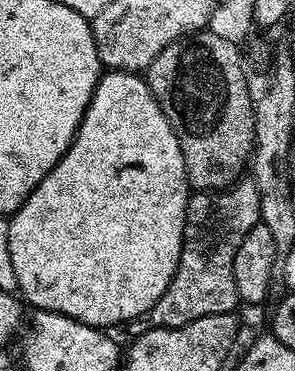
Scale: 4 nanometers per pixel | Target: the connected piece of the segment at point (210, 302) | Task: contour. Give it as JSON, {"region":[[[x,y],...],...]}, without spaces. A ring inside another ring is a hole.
{"region":[[[242,179],[220,191],[197,191],[185,208],[185,230],[175,275],[143,321],[150,329],[183,327],[207,315],[232,313],[239,305],[235,287],[235,251],[261,219],[259,191],[252,180]]]}

